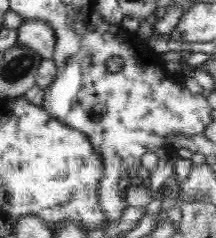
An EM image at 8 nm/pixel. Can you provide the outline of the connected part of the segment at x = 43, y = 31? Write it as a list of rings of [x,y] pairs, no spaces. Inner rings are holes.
[[[28,20],[17,29],[18,41],[32,48],[43,59],[51,59],[55,48],[55,33],[45,21]]]

